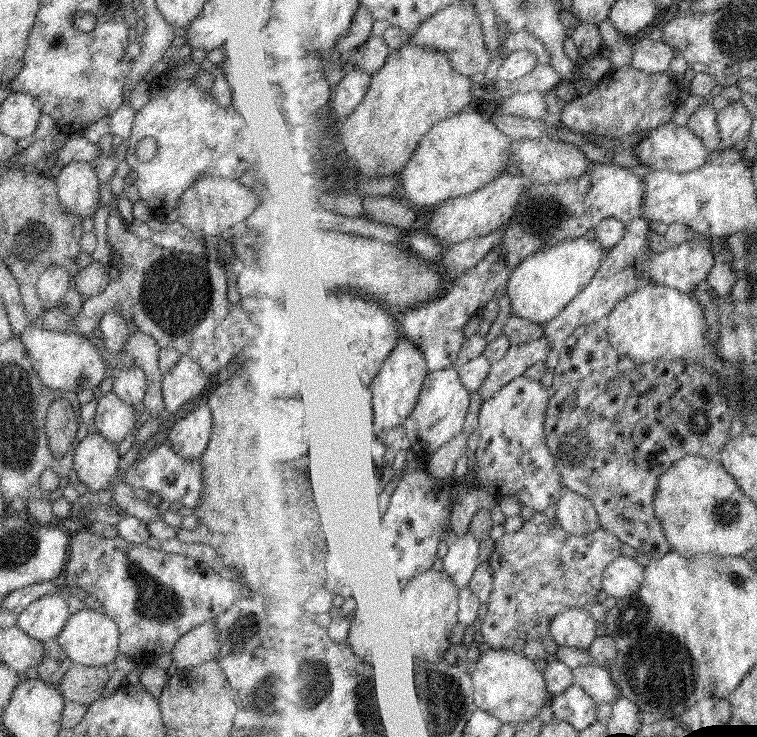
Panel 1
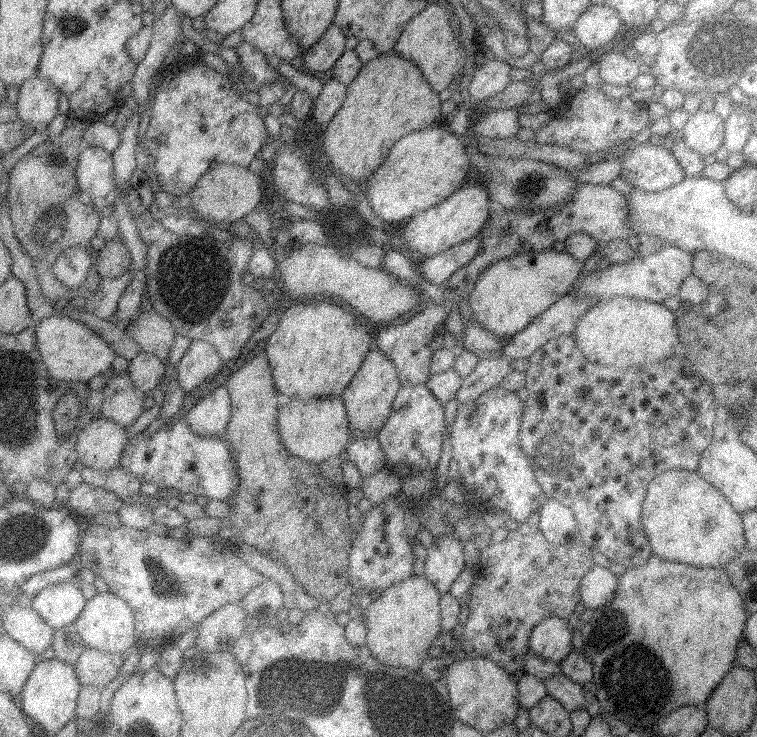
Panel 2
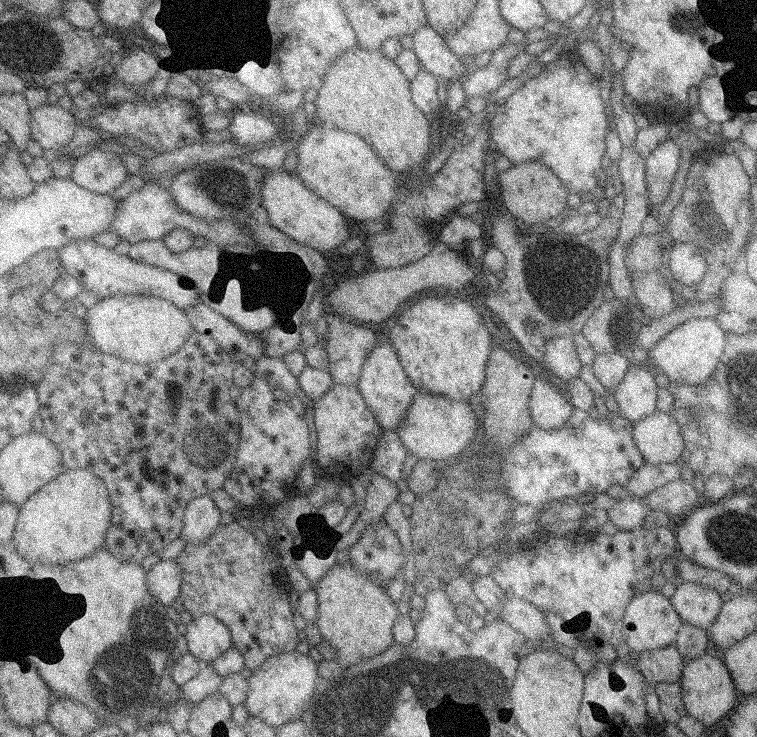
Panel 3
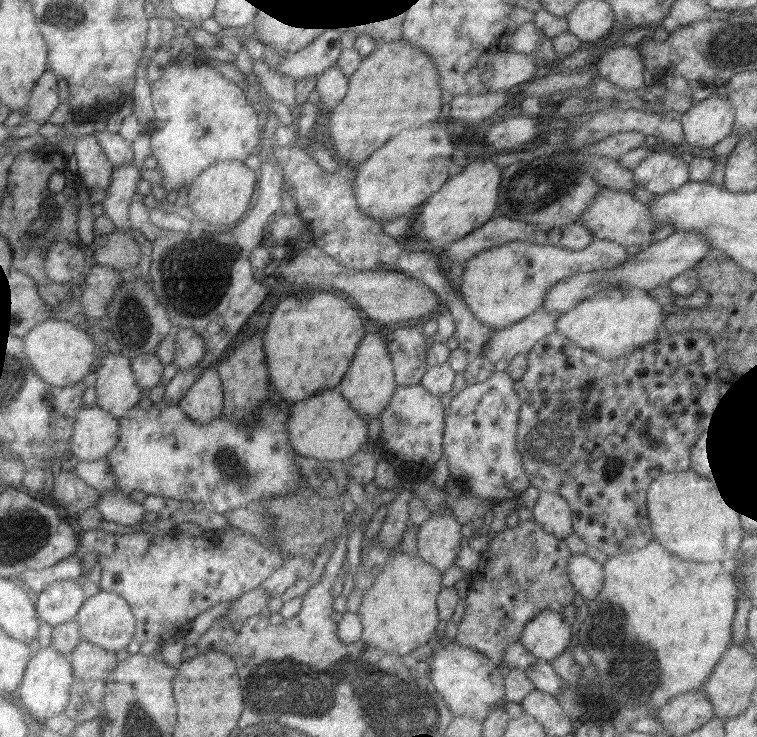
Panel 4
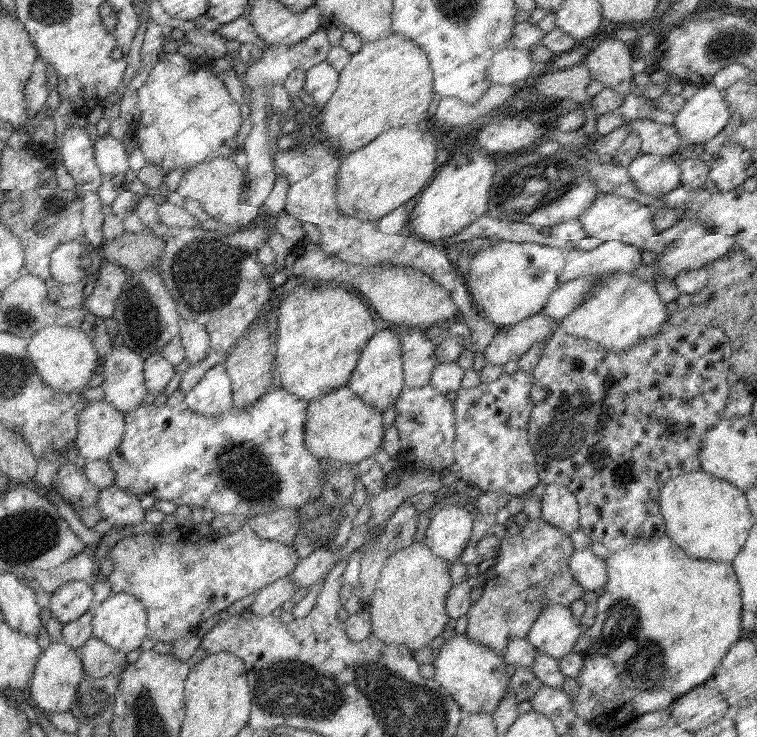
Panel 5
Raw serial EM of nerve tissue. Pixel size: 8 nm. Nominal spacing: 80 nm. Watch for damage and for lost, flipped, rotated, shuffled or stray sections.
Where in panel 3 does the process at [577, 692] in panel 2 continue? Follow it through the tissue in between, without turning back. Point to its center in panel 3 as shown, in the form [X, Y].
[206, 683]

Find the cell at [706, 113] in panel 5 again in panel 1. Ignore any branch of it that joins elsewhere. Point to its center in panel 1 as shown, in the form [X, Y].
[734, 121]

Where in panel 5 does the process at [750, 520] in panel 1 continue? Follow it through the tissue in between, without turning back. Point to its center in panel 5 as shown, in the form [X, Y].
[709, 520]

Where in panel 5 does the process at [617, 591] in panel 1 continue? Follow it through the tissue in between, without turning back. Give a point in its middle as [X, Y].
[590, 571]

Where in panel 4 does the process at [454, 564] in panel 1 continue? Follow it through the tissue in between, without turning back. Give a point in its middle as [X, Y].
[439, 539]

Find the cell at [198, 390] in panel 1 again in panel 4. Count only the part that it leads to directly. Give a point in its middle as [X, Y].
[190, 349]

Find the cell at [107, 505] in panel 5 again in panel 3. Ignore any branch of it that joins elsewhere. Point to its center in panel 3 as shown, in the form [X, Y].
[627, 513]

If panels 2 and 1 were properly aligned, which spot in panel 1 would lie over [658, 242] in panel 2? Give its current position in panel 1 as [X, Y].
[683, 227]

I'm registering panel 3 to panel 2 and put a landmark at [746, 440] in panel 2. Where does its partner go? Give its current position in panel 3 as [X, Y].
[10, 440]

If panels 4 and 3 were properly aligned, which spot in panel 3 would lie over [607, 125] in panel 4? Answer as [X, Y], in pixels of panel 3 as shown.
[149, 125]

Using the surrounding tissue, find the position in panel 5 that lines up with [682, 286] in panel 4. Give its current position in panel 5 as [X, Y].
[693, 287]

